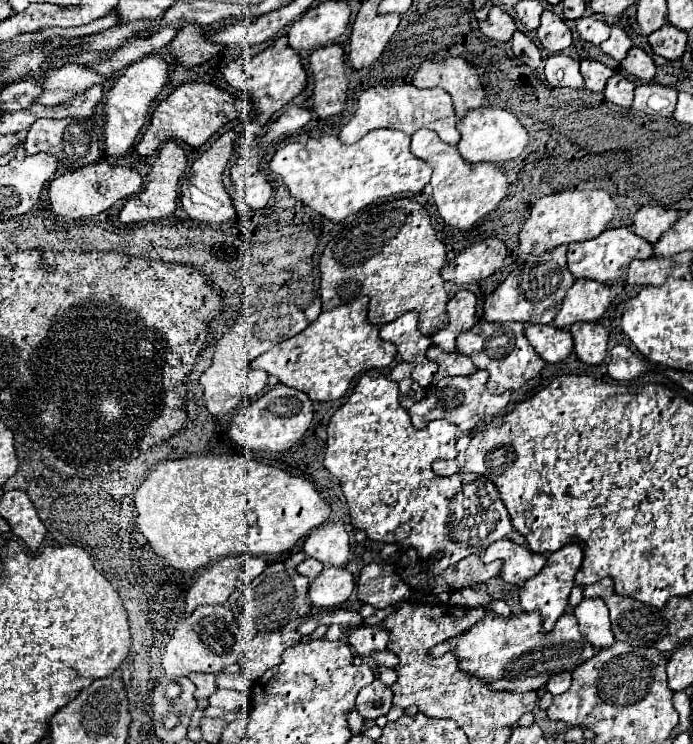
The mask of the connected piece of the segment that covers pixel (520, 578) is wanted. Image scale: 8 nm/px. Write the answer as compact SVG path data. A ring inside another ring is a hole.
M507 538L491 544L485 550L483 562L489 564L493 560L503 562L499 576L507 584L515 584L515 586L521 586L525 580L533 578L545 566L545 556L543 554L535 554L527 546L519 546L511 540L507 540Z

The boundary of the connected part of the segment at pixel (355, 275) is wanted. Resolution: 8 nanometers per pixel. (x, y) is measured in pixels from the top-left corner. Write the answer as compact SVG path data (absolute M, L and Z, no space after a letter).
M409 198L403 200L391 200L381 204L371 204L363 208L363 212L355 214L349 222L349 226L333 238L319 262L321 268L321 302L323 310L333 310L341 304L347 304L355 300L355 296L369 296L371 298L371 324L383 326L401 314L409 310L419 312L419 330L421 334L435 334L435 330L441 330L447 326L447 290L445 282L441 280L439 270L445 266L445 244L435 238L435 230L429 224L429 214L425 208Z

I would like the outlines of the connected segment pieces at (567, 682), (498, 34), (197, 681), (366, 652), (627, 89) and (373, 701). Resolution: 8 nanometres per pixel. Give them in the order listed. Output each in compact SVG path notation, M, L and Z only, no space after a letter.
M561 672L561 674L551 676L551 680L547 682L547 692L551 692L553 696L557 696L557 694L567 692L569 686L571 686L571 674L569 672Z
M493 6L489 18L481 22L479 28L489 40L499 40L499 42L509 42L517 30L513 18L501 6Z
M189 674L189 680L193 680L193 684L197 686L197 690L195 690L197 700L209 698L217 690L215 678L217 678L215 674Z
M359 626L347 630L349 646L353 646L353 650L363 658L369 658L375 650L385 650L387 640L389 640L389 632L381 626Z
M613 74L609 80L607 80L607 86L603 90L605 98L621 108L629 108L631 102L633 102L633 90L635 90L635 84L625 80L621 74Z
M375 678L373 684L365 686L359 692L359 696L357 696L357 710L359 710L359 714L365 720L375 720L375 718L379 718L379 716L389 712L391 700L393 700L391 688L383 680Z

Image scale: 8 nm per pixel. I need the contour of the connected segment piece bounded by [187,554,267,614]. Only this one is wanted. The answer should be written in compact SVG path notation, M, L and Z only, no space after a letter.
M249 554L225 556L213 562L191 586L187 594L187 614L201 604L225 604L241 584L251 582L265 566L267 562L263 558Z

